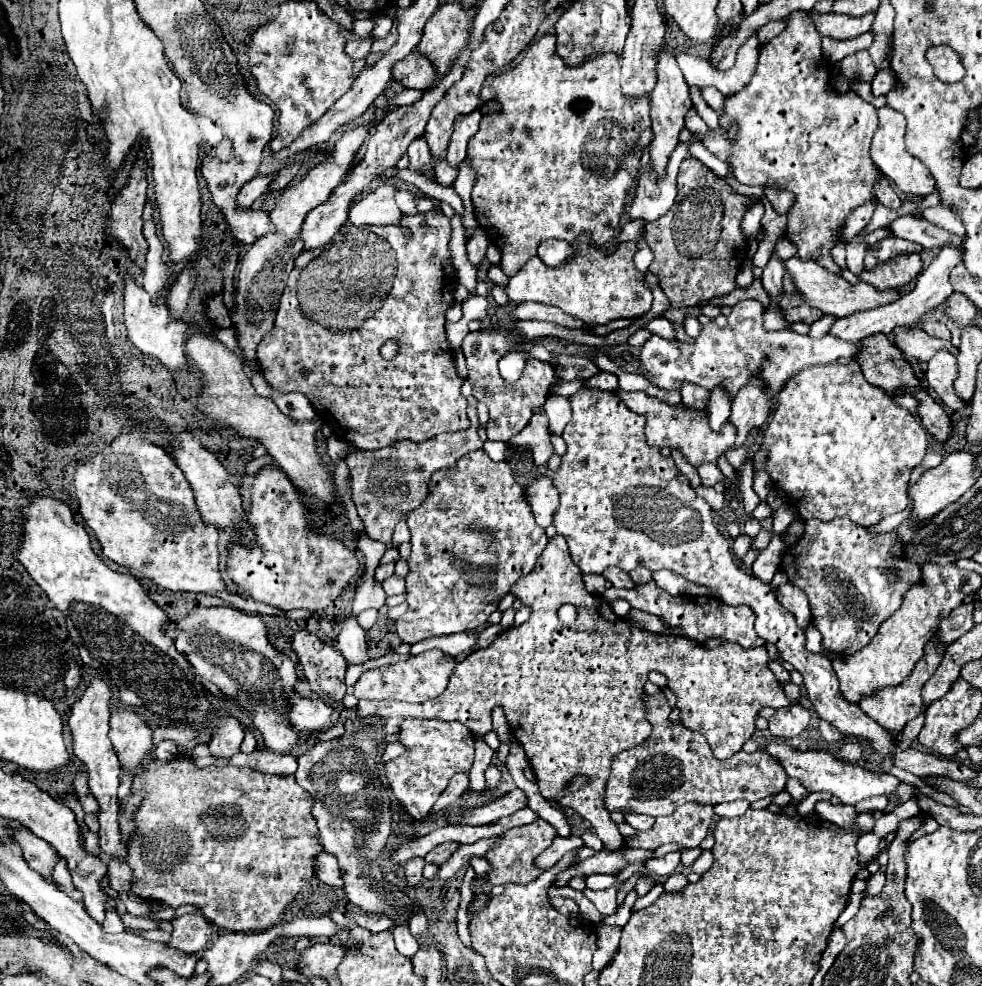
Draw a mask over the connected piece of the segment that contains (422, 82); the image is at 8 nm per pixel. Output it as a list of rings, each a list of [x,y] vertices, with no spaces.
[[[411,53],[403,61],[393,65],[393,81],[401,83],[405,89],[427,89],[435,81],[435,69],[427,59]]]

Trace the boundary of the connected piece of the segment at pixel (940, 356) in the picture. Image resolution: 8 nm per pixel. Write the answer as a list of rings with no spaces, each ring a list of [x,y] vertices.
[[[937,351],[931,357],[931,361],[927,363],[925,379],[927,379],[929,389],[935,391],[939,403],[951,411],[959,411],[965,407],[965,403],[961,403],[961,399],[957,399],[957,395],[953,391],[955,377],[957,377],[955,355],[951,355],[949,351]]]

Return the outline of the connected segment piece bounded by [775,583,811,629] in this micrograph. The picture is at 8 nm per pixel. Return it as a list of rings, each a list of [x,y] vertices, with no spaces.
[[[791,583],[779,585],[775,597],[777,597],[777,601],[779,601],[789,613],[795,615],[797,625],[799,625],[801,629],[805,629],[805,627],[811,623],[809,601],[807,601],[807,595],[805,595],[799,587],[793,587]]]

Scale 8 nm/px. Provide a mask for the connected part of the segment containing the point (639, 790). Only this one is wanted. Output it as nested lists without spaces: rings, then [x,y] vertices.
[[[663,693],[643,695],[643,703],[647,703],[645,717],[649,719],[653,731],[645,743],[623,751],[613,759],[611,775],[603,795],[603,805],[607,811],[659,817],[671,815],[675,807],[689,801],[717,805],[735,799],[747,799],[753,803],[757,799],[785,791],[789,777],[785,775],[785,769],[765,751],[737,751],[729,759],[719,761],[713,757],[711,747],[701,733],[689,731],[687,727],[669,721],[671,707]]]

